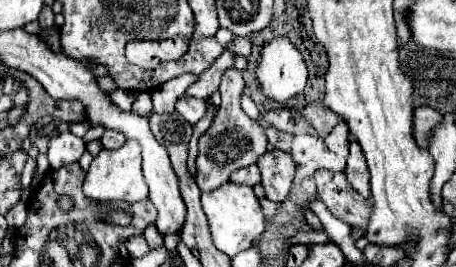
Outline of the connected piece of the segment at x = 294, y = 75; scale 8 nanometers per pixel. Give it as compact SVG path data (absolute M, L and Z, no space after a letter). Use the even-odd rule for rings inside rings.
M274 38L270 44L264 44L256 70L256 80L264 96L286 102L304 90L306 76L304 58L288 38Z

